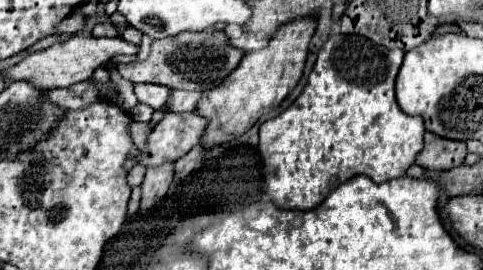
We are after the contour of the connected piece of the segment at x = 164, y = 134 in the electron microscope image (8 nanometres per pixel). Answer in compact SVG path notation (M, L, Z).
M195 111L167 113L149 135L147 147L141 151L143 157L139 157L139 163L145 167L155 167L165 161L177 161L201 141L205 125L205 117Z

